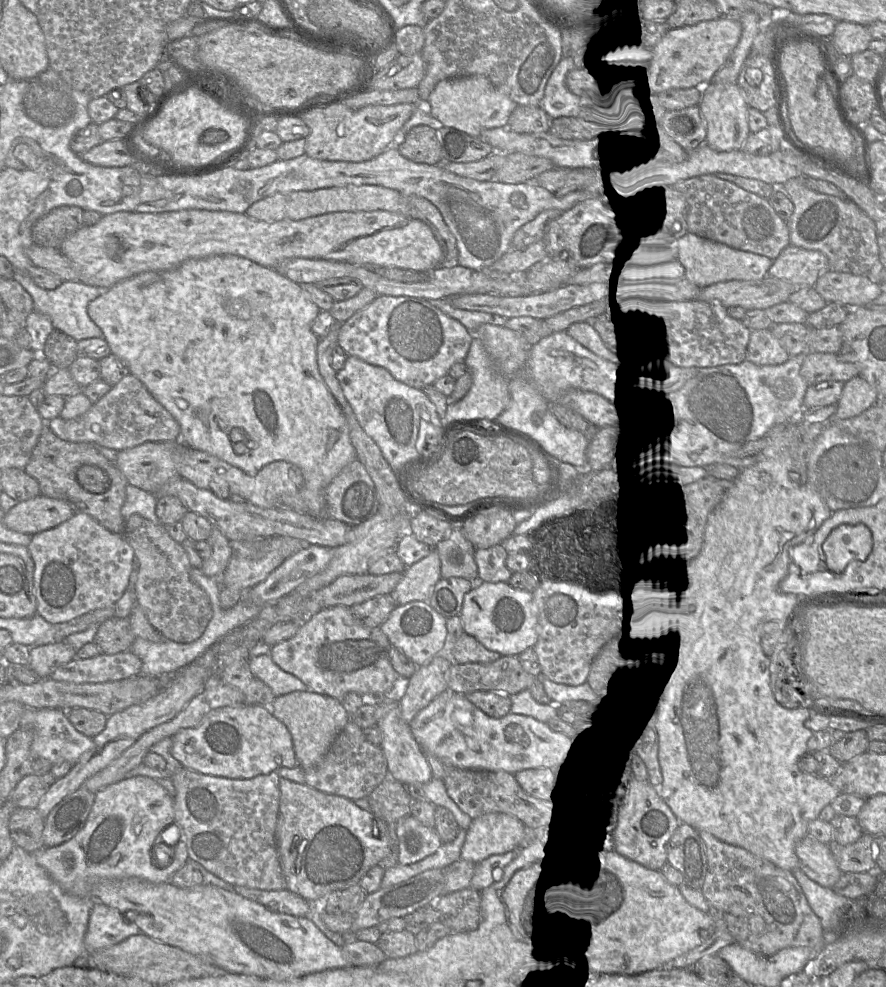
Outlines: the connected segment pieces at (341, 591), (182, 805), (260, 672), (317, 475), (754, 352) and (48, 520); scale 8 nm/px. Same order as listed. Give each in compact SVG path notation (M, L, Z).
M403 573L382 575L360 574L338 577L333 583L314 592L305 603L304 620L324 608L343 605L351 607L379 595L390 594Z
M182 767L171 777L175 787L175 825L162 832L160 838L180 827L180 833L183 833L186 838L189 858L201 864L210 873L233 886L267 891L284 890L287 884L276 847L280 779L275 771L251 779L230 779L206 775Z
M270 655L250 657L248 666L255 677L269 686L275 697L292 692L309 691L309 687L299 678L276 665Z
M232 254L191 258L171 270L140 273L108 288L87 307L88 315L102 330L111 352L124 362L130 374L138 378L179 423L181 442L212 454L250 475L255 475L265 465L277 460L294 464L301 470L304 483L297 493L283 497L280 507L314 518L327 518L324 490L334 477L356 458L356 451L350 440L347 419L318 369L316 351L319 339L312 332L311 325L320 311L304 286L281 275L274 268Z
M770 329L750 332L746 360L758 366L773 366L785 363L790 358Z
M39 494L4 513L3 523L15 532L34 535L60 525L75 513L68 502Z

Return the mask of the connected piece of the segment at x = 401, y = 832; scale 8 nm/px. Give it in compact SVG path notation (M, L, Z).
M408 815L394 824L398 863L414 864L436 852L442 841L434 828Z

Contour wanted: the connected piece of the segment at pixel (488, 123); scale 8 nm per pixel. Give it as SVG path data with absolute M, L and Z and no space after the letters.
M472 75L440 81L431 92L428 102L431 115L444 126L479 137L486 129L505 127L518 104L499 90L487 77Z

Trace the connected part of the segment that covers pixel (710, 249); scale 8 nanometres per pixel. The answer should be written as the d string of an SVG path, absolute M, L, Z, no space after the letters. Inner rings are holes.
M686 233L674 245L675 259L684 271L684 281L700 288L715 283L738 280L757 281L768 274L773 260L748 251L731 248L723 243Z

